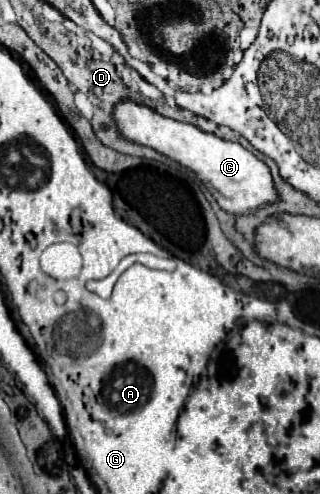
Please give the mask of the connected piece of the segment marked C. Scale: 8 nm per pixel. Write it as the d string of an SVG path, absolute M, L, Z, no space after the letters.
M133 100L117 102L113 106L111 116L117 124L121 138L141 146L149 146L165 154L167 158L195 172L201 182L211 184L219 194L223 194L227 198L227 200L219 200L219 206L223 210L231 214L247 214L267 202L277 200L277 192L275 192L273 178L269 174L267 164L263 164L255 154L251 154L239 142L229 142L229 140L217 138L215 134L203 132L193 124L161 116L157 110L137 104Z

